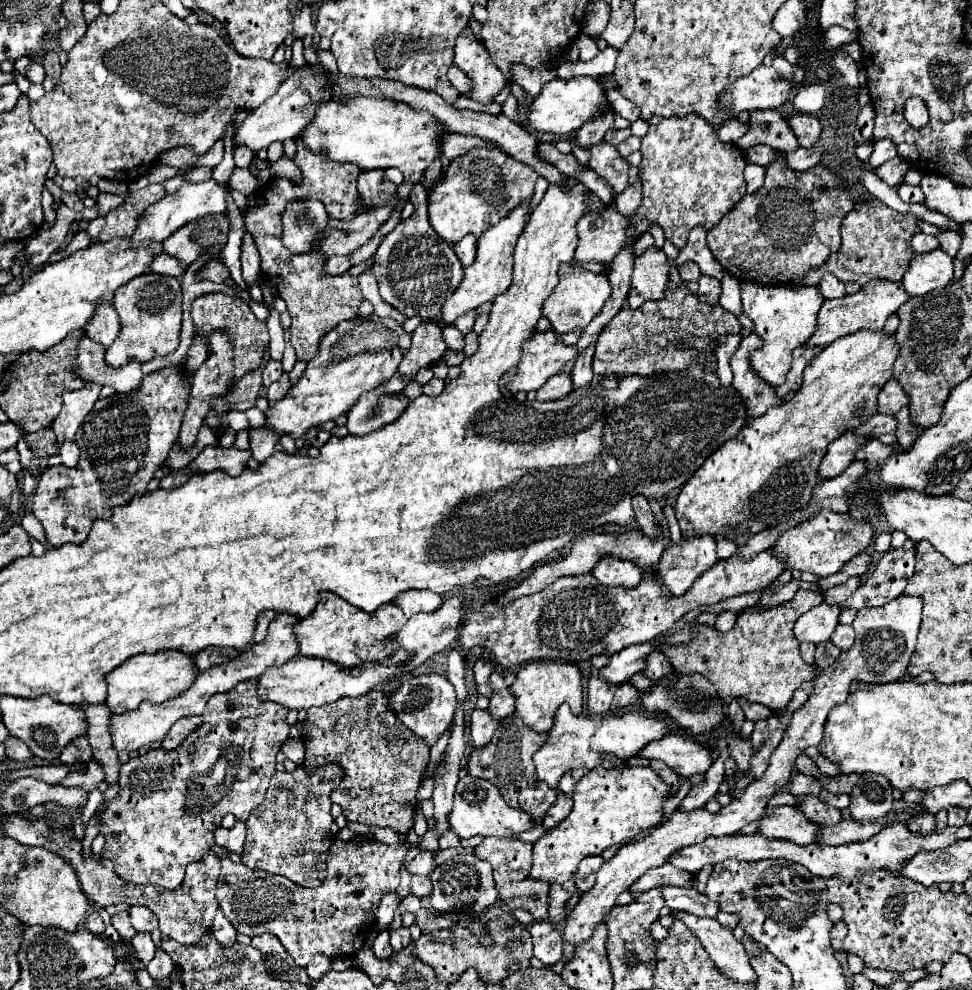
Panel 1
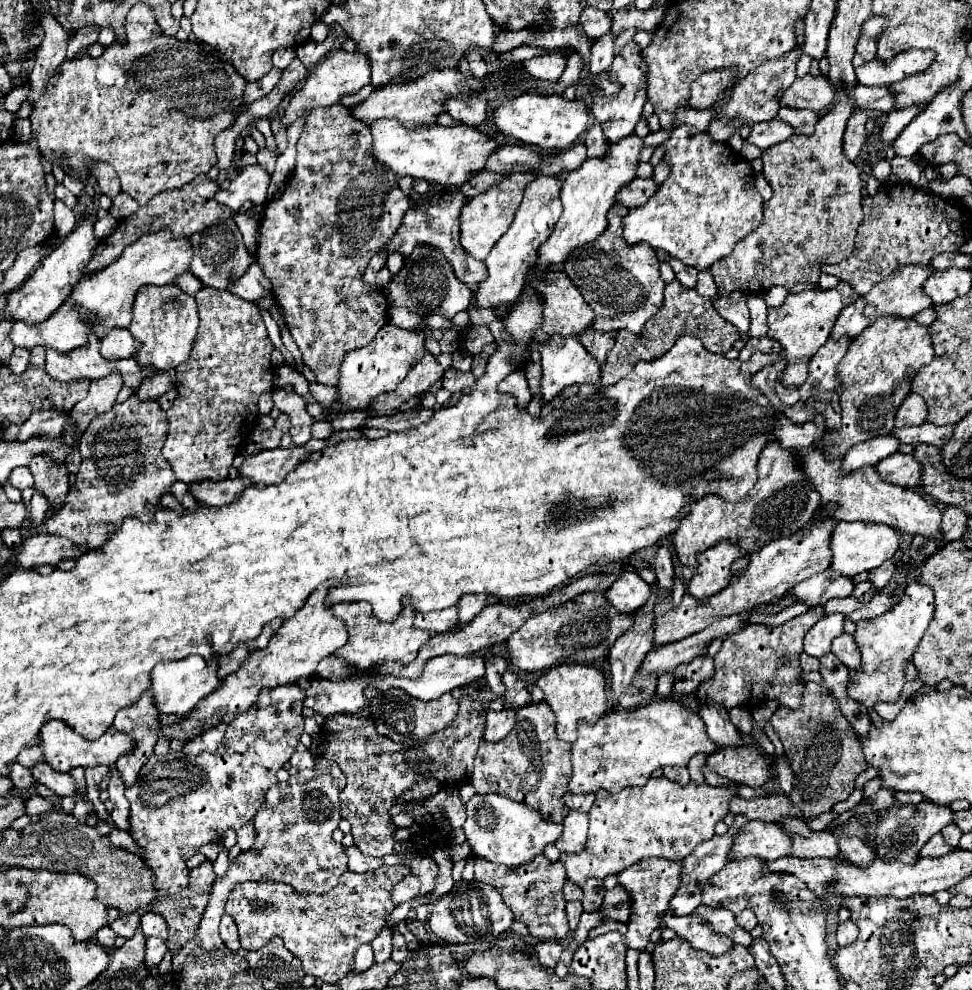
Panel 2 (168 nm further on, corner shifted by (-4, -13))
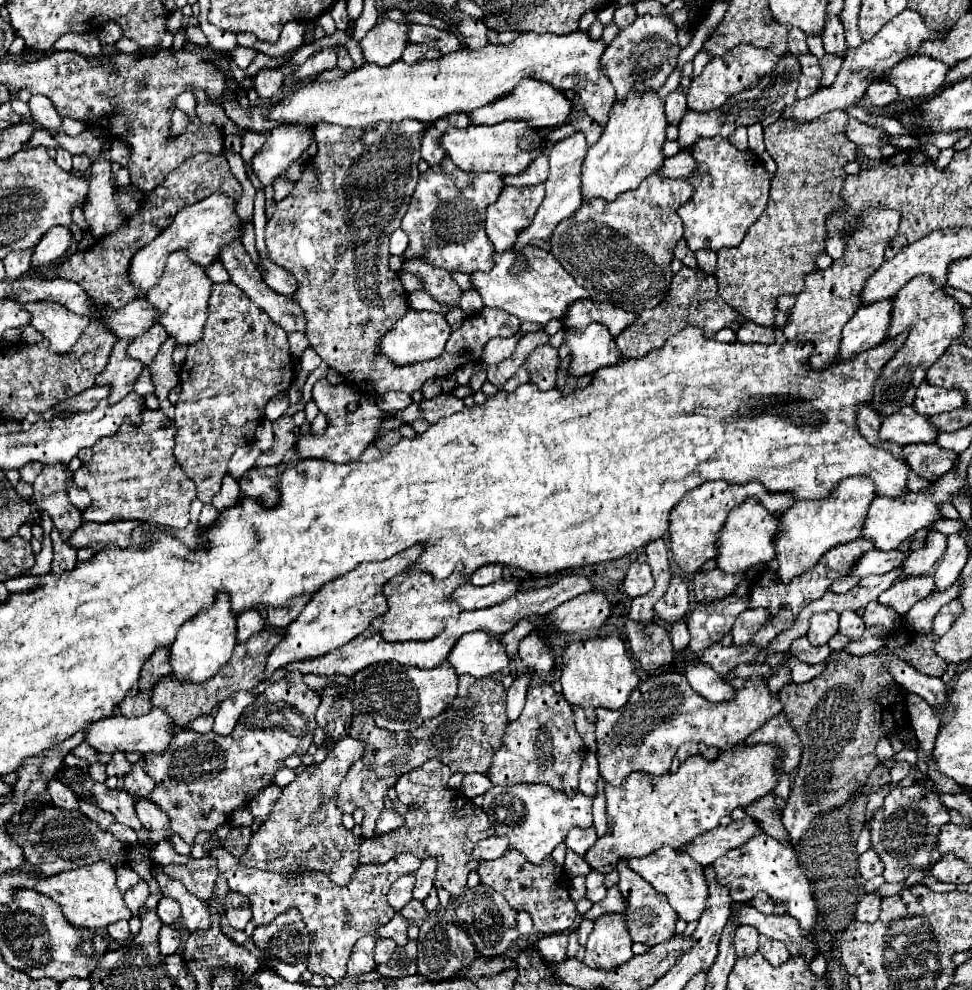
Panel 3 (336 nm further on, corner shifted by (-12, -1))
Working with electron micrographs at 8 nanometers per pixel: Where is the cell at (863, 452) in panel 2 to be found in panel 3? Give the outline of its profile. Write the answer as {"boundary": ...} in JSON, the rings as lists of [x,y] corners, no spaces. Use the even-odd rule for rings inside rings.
{"boundary":[[[902,406],[902,410],[884,418],[880,428],[882,440],[894,440],[896,444],[918,444],[918,442],[936,442],[938,428],[932,426],[930,416],[918,414],[912,406]]]}

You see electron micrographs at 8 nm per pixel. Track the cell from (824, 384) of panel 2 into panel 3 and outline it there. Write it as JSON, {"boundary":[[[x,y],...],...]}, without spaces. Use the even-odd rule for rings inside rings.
{"boundary":[[[878,300],[858,308],[854,318],[842,330],[842,344],[836,362],[852,358],[858,352],[864,352],[886,338],[886,326],[890,326],[892,300]]]}

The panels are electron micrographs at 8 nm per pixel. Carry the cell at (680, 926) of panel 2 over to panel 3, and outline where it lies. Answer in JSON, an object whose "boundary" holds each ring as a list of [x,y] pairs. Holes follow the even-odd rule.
{"boundary":[[[664,846],[662,850],[642,856],[642,858],[626,858],[626,862],[636,874],[640,874],[644,880],[648,880],[658,892],[668,896],[670,906],[674,906],[676,914],[684,922],[694,922],[700,918],[700,914],[704,912],[708,886],[704,880],[702,866],[698,862],[694,862],[688,854],[678,854],[676,850],[670,850],[670,846]]]}

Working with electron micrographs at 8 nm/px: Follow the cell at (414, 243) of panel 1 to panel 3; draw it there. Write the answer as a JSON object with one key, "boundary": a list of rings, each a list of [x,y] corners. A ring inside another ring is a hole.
{"boundary":[[[464,290],[460,308],[462,308],[466,314],[478,314],[478,312],[484,308],[484,302],[482,302],[482,298],[480,298],[478,292],[474,292],[474,290]]]}

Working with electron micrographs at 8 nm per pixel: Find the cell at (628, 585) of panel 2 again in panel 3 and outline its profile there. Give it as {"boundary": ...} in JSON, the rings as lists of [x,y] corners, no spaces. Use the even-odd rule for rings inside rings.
{"boundary":[[[634,562],[628,568],[626,578],[624,578],[624,590],[628,592],[628,596],[636,598],[636,596],[648,594],[652,588],[654,588],[654,578],[652,578],[652,572],[650,572],[650,566]]]}

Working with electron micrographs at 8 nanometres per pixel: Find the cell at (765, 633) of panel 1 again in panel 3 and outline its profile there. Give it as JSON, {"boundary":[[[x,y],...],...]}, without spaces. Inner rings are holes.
{"boundary":[[[754,608],[754,610],[744,610],[734,626],[732,626],[732,638],[734,638],[734,644],[740,646],[740,644],[746,644],[748,640],[754,638],[754,634],[760,630],[760,626],[768,620],[766,618],[768,612],[764,608]]]}

